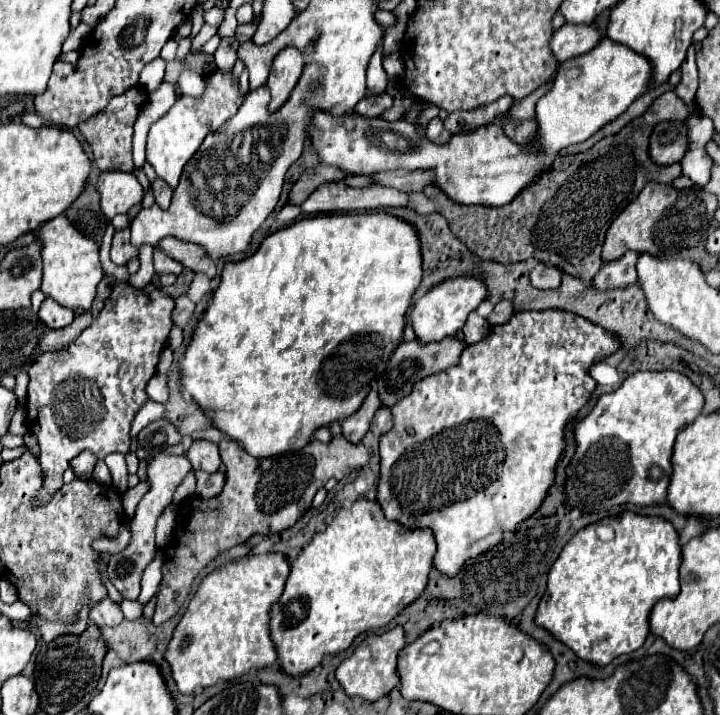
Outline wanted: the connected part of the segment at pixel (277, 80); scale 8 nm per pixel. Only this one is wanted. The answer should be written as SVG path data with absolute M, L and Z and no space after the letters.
M285 46L273 60L267 86L271 90L271 110L277 110L295 88L303 70L303 56L297 48Z

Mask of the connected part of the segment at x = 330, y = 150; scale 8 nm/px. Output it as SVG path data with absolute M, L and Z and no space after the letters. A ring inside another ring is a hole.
M603 38L603 42L591 50L591 54L561 62L551 90L537 100L537 130L535 138L527 146L513 142L503 132L503 128L493 122L473 128L469 134L461 132L443 146L435 146L427 136L417 134L415 126L405 120L369 120L359 114L333 118L323 112L313 116L307 136L311 138L323 164L337 166L345 172L375 174L397 168L431 170L433 184L441 188L453 202L467 206L505 206L519 194L519 190L527 188L547 170L551 170L553 160L563 148L585 142L605 124L619 118L641 94L647 92L649 78L651 64L645 58L623 44ZM399 138L407 140L403 148L397 144Z

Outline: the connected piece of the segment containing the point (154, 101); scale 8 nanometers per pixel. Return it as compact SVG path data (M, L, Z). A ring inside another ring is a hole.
M161 82L161 86L155 92L151 92L149 98L151 98L151 104L141 110L141 114L139 114L137 122L135 122L133 162L139 168L145 164L145 144L147 144L149 126L171 108L171 104L175 102L175 88L173 88L173 84Z

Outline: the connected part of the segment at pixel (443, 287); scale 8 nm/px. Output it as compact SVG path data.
M475 276L449 278L437 286L433 286L419 302L413 304L413 308L409 312L409 320L415 330L417 342L433 344L433 342L439 342L439 340L451 336L451 334L457 334L465 326L467 316L485 300L485 296L487 296L487 288L483 288L481 280Z

